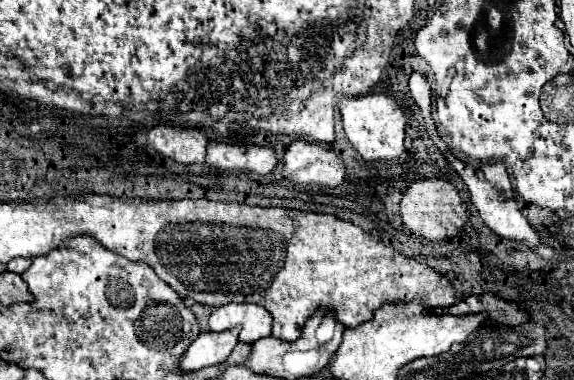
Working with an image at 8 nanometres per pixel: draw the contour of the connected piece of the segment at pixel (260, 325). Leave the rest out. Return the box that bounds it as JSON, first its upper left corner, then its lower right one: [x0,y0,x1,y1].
[209,304,273,344]

